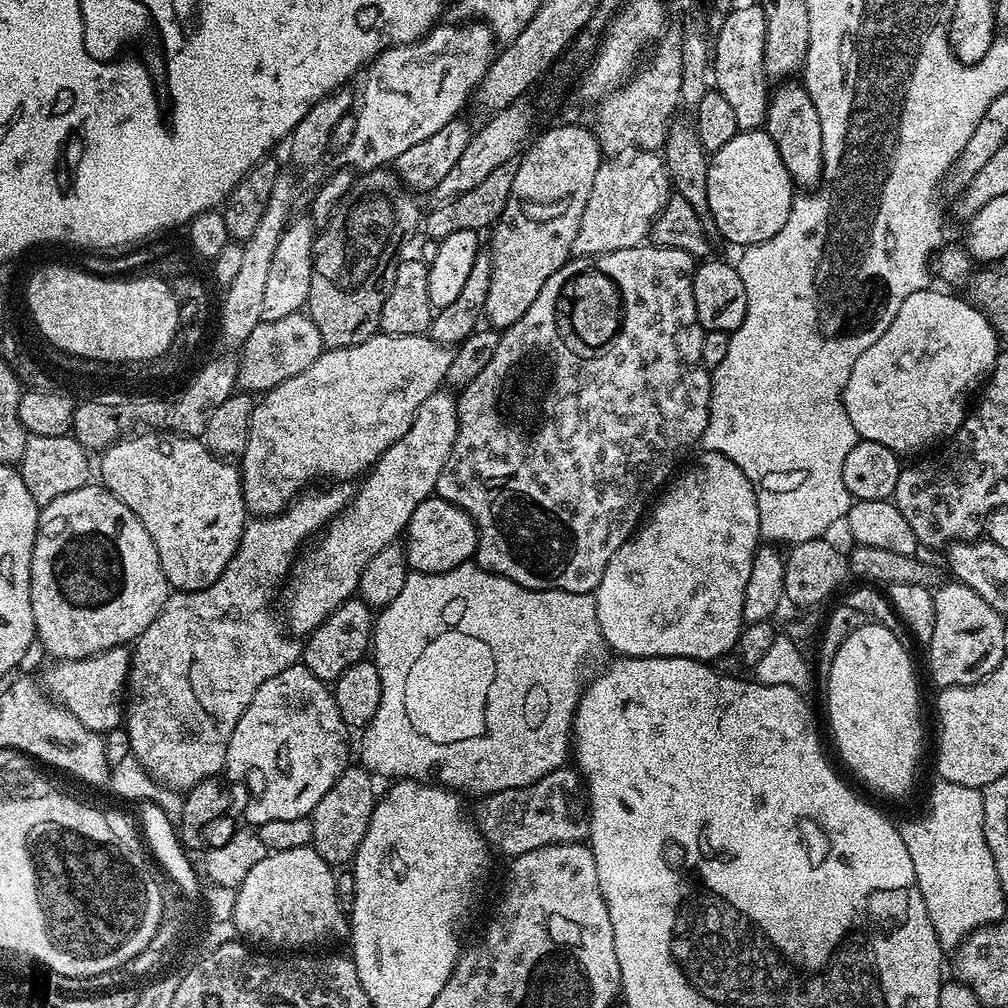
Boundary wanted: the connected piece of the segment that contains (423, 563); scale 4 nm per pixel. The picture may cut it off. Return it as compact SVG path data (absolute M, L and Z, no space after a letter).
M433 494L420 503L414 514L410 514L410 522L402 533L402 547L411 571L438 574L454 570L475 557L476 527L461 508Z

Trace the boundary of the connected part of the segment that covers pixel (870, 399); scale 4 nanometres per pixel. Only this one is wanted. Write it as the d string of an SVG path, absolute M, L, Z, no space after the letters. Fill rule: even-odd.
M929 286L910 294L910 298L902 302L898 314L894 314L894 322L886 326L886 334L882 334L882 338L854 362L854 370L850 370L850 378L844 387L846 414L850 422L854 422L857 437L878 442L878 446L886 446L897 454L923 453L951 438L970 411L968 395L972 391L975 393L992 375L996 357L1002 351L996 329L975 304L951 296L948 293L951 291L935 292L934 288Z

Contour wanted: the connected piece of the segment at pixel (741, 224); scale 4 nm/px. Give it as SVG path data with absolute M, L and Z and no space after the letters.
M767 131L737 132L722 150L711 153L708 162L708 201L710 214L718 226L720 236L732 244L747 246L761 244L766 238L774 238L782 226L786 226L786 218L790 214L790 206L794 199L794 185L774 142Z

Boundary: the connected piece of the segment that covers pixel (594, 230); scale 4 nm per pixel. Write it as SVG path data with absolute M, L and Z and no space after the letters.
M632 150L605 159L598 174L594 174L594 186L590 186L590 198L586 210L582 210L578 234L574 234L572 256L591 258L623 248L641 247L649 239L652 224L669 197L668 169L655 151Z

